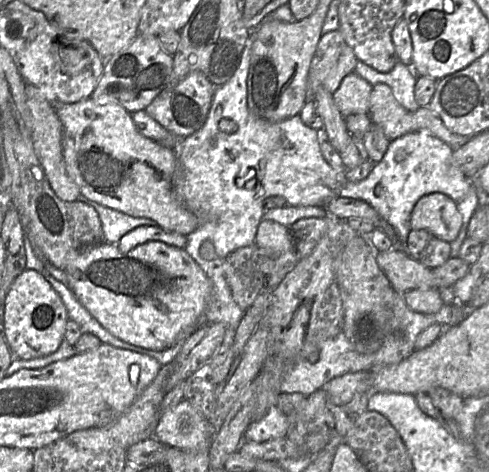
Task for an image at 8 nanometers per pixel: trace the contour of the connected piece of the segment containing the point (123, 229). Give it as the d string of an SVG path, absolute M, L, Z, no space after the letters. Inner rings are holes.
M82 195L78 197L78 200L95 209L101 222L104 241L113 245L117 245L125 234L136 227L157 225L152 219L129 216L114 209L99 205Z

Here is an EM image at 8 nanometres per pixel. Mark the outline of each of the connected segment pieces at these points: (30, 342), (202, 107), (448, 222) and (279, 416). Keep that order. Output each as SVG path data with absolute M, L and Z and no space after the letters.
M25 269L13 282L6 300L2 329L14 357L23 360L44 357L65 341L67 309L51 284L33 269Z
M199 71L188 74L181 81L171 84L145 109L145 112L179 139L185 139L205 124L216 87Z
M431 193L416 203L410 225L413 230L425 229L448 243L456 239L463 217L457 203L443 193Z
M275 405L262 418L248 425L244 433L244 441L262 443L284 438L286 437L287 429L288 418Z

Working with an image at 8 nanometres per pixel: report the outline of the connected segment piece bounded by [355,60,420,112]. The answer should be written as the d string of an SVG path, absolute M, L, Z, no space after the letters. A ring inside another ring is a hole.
M358 60L355 72L372 86L388 85L396 100L408 111L413 112L420 107L415 99L415 84L418 76L411 65L405 65L399 61L391 71L382 73Z

